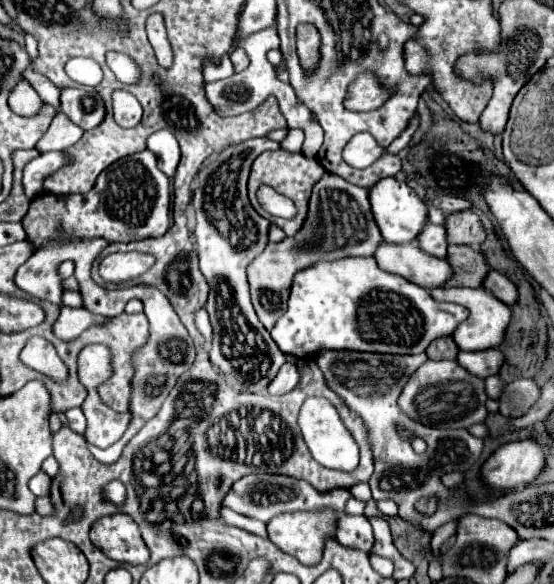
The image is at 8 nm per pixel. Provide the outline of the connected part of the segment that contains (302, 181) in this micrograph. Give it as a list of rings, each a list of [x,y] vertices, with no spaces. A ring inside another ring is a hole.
[[[268,151],[268,153],[262,153],[262,155],[254,161],[254,165],[252,165],[247,185],[248,197],[252,207],[258,211],[258,214],[268,219],[271,224],[277,225],[287,236],[291,237],[301,229],[302,223],[304,223],[306,209],[308,209],[308,199],[310,199],[310,191],[312,191],[314,183],[316,183],[320,177],[322,177],[322,167],[320,167],[320,163],[318,163],[316,159],[312,159],[312,161],[310,161],[310,159],[306,159],[302,153]],[[274,181],[286,181],[286,197],[288,197],[288,199],[292,199],[292,201],[294,201],[294,205],[296,205],[296,209],[298,209],[298,213],[296,213],[294,217],[290,217],[290,219],[270,215],[270,213],[268,213],[268,211],[264,211],[264,209],[262,209],[262,205],[258,205],[258,201],[256,201],[256,191],[258,191],[258,187],[260,187],[260,185],[270,187],[268,183],[274,183]]]

